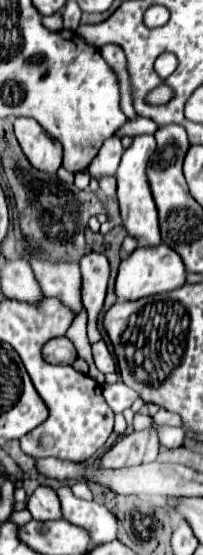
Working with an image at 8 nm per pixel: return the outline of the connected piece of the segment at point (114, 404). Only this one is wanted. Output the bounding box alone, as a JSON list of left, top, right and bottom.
[104,382,138,414]

